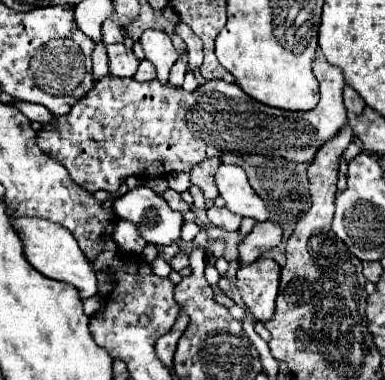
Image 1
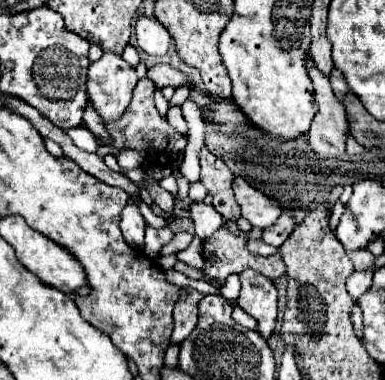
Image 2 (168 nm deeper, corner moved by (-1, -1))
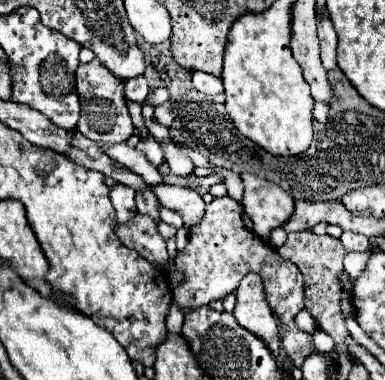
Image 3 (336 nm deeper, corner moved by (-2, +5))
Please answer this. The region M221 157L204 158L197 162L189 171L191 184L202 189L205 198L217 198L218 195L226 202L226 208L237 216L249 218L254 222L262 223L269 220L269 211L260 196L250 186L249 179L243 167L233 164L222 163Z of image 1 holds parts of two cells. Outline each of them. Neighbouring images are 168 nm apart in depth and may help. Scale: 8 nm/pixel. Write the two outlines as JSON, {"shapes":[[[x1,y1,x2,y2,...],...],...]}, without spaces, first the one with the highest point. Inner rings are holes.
{"shapes":[[[221,157,204,158,197,162,189,171,191,184,197,185,202,189,205,198,217,198,219,195,215,180,217,169,222,165]],[[222,163,220,168,217,169,215,180,219,195,226,202,226,208,229,209,229,211,236,213,237,216,249,218,249,220,253,220,254,222,262,223,269,220,268,208,260,196,255,193,254,189,250,186,249,179,243,167,236,164,226,165,226,163]]]}

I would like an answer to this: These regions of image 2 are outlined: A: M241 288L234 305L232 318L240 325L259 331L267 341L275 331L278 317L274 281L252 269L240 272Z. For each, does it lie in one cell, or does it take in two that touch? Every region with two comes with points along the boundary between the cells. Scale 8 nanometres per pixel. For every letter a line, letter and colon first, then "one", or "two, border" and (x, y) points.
A: two, border (235, 305), (238, 305), (257, 324), (258, 330)

